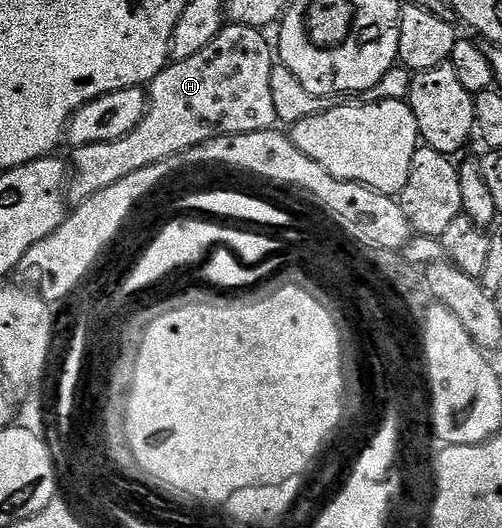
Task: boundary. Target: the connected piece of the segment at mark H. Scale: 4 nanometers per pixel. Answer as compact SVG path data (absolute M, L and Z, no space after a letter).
M227 23L192 58L175 60L167 63L166 68L156 74L156 78L148 85L146 113L136 126L124 138L112 142L92 142L92 146L80 146L73 149L72 175L68 180L68 200L71 205L82 204L92 194L100 194L100 190L108 190L108 186L116 186L120 178L128 178L128 174L136 174L136 170L144 170L153 164L166 164L170 159L181 157L189 148L200 146L217 136L235 136L236 134L252 134L260 130L271 130L278 124L276 110L272 99L272 70L276 63L272 44L266 41L267 33L260 28L240 26Z

